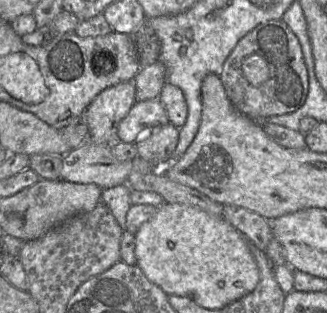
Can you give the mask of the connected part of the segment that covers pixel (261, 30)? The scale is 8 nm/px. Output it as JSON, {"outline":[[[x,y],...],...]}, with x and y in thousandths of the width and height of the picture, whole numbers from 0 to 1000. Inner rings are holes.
{"outline":[[[862,61],[798,73],[737,121],[688,192],[673,249],[709,335],[768,380],[896,361],[930,335],[945,291],[942,227],[914,125]],[[765,176],[804,182],[823,214],[823,249],[795,275],[768,272],[740,224],[746,188]]]}

